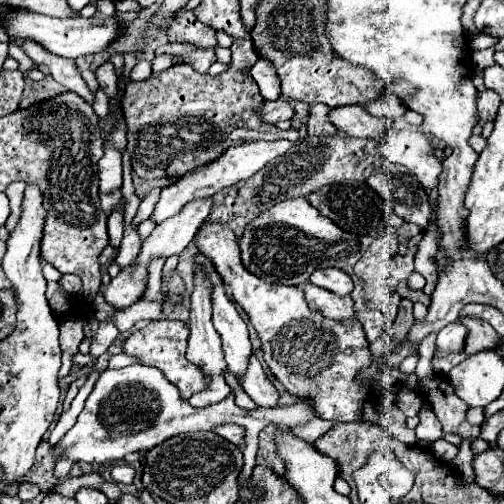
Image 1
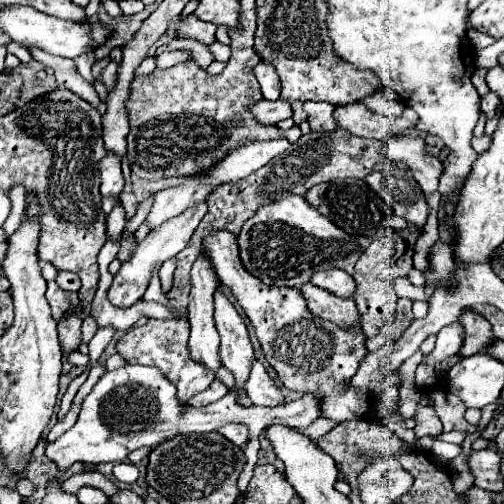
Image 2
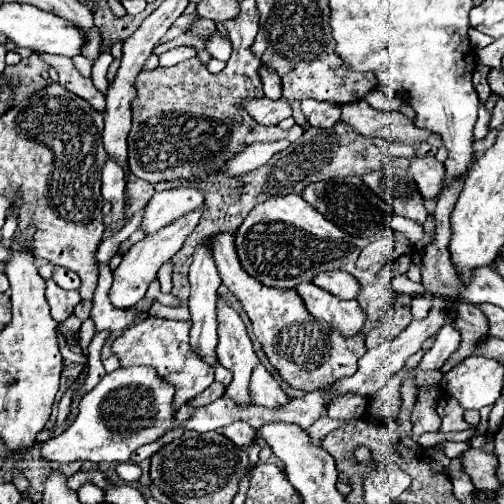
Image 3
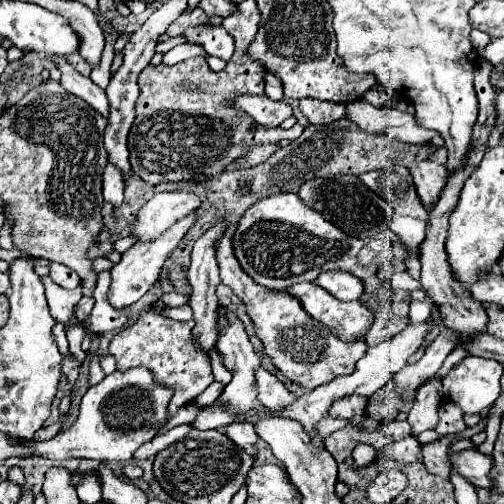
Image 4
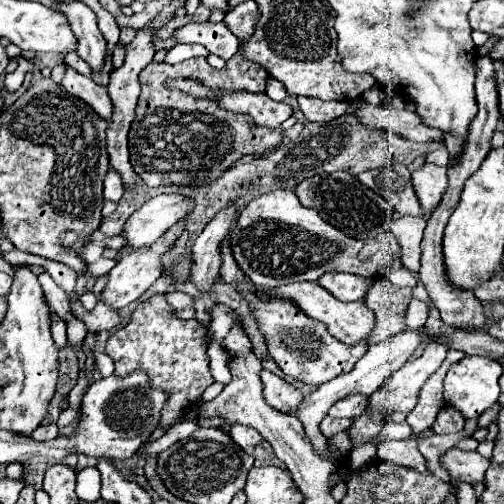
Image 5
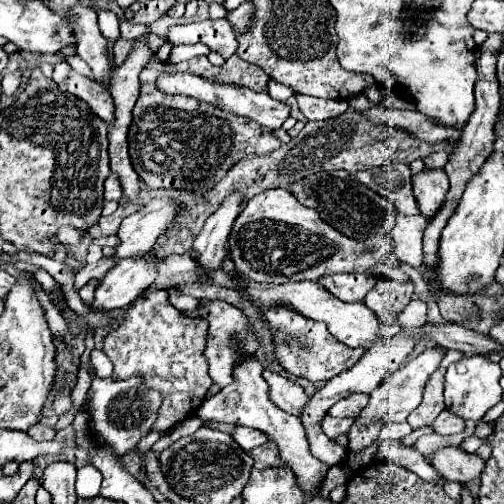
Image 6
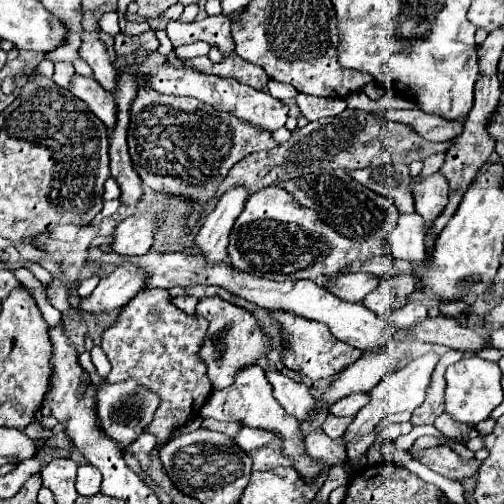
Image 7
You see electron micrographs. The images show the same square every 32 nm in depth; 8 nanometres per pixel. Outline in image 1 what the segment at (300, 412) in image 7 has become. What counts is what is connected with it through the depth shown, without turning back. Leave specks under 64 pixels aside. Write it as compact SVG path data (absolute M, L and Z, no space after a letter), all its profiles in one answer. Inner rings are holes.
M254 356L250 358L248 372L240 384L242 384L244 392L256 402L256 406L276 406L278 404L280 394L274 388L274 384L268 380L262 364Z

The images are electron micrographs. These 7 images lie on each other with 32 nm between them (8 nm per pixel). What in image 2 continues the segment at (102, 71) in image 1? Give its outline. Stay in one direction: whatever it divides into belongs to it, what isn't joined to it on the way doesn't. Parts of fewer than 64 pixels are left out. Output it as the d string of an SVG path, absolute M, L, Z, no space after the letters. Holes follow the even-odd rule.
M110 62L101 74L101 78L107 88L107 92L110 92L116 83L118 67L119 65L116 62Z

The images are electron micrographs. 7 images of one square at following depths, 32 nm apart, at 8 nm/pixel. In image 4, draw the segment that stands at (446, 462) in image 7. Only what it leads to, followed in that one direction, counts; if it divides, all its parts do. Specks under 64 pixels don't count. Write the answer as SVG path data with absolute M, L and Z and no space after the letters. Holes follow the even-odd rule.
M462 450L462 452L450 452L448 462L454 472L458 472L462 478L466 478L474 486L490 488L488 470L492 468L492 456L484 456L478 450Z

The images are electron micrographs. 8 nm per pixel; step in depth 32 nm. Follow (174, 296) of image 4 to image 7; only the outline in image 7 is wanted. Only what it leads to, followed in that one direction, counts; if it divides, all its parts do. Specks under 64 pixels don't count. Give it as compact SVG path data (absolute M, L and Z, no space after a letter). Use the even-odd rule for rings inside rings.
M185 295L183 297L174 298L174 300L172 299L172 302L185 313L193 316L195 314L198 299L190 295Z

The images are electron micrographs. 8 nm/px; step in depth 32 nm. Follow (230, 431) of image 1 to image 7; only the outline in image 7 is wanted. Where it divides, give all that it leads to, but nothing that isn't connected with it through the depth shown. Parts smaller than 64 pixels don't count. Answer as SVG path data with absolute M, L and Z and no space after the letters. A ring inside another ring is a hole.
M244 426L240 430L240 434L236 436L236 444L244 450L244 452L250 452L250 450L256 450L256 448L262 448L270 442L274 442L276 436L272 436L272 432L264 430L264 428L248 428Z

